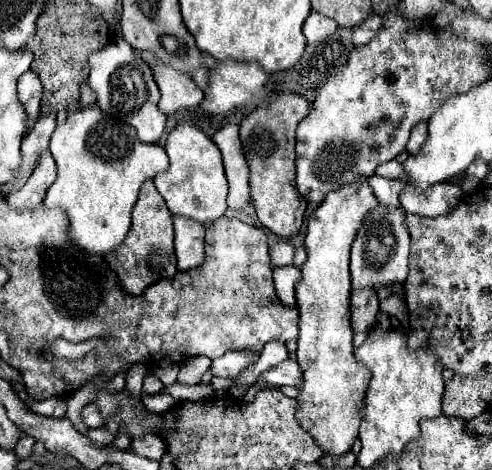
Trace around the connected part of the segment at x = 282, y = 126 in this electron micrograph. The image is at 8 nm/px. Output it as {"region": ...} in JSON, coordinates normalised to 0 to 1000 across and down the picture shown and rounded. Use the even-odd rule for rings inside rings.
{"region":[[[571,196],[490,255],[490,302],[510,357],[510,421],[535,485],[567,506],[604,502],[616,481],[624,430],[600,396],[600,272],[628,238],[628,217],[596,196]]]}

